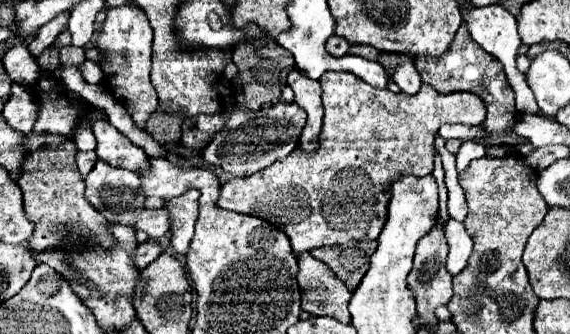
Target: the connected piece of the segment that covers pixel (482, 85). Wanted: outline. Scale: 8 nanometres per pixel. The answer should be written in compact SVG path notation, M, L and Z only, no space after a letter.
M465 25L459 27L451 47L437 59L431 57L419 57L415 59L415 67L421 75L421 81L431 85L435 91L439 93L455 93L455 91L467 91L467 93L475 93L479 95L485 105L487 105L487 119L483 123L483 129L489 133L487 139L481 139L479 143L483 143L485 147L491 145L521 145L527 143L527 139L517 137L511 127L513 123L519 119L519 111L515 109L515 95L511 85L505 79L501 61L497 61L493 55L489 55L487 51L483 51L469 35L469 31L465 29Z

